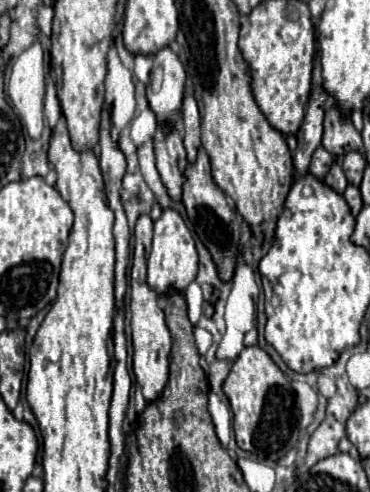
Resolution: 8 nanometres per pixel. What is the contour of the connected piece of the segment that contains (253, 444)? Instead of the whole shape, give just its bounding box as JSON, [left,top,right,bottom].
[224,345,300,461]

